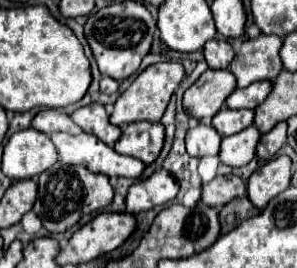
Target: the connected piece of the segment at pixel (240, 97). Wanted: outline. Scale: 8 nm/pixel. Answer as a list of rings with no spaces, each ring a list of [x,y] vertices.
[[[264,80],[264,82],[254,82],[246,88],[238,88],[230,94],[230,98],[226,98],[226,106],[230,110],[240,110],[240,108],[256,108],[258,104],[262,104],[266,100],[266,96],[272,90],[272,82]]]

